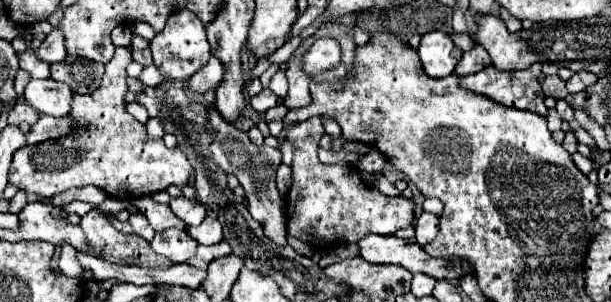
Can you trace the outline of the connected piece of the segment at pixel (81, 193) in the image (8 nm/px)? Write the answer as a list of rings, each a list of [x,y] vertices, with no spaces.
[[[83,186],[83,188],[71,188],[63,194],[55,194],[55,198],[47,198],[47,204],[51,206],[67,206],[75,200],[81,200],[81,202],[89,202],[93,206],[99,206],[103,200],[107,198],[107,194],[103,194],[103,190],[99,190],[97,186]]]

